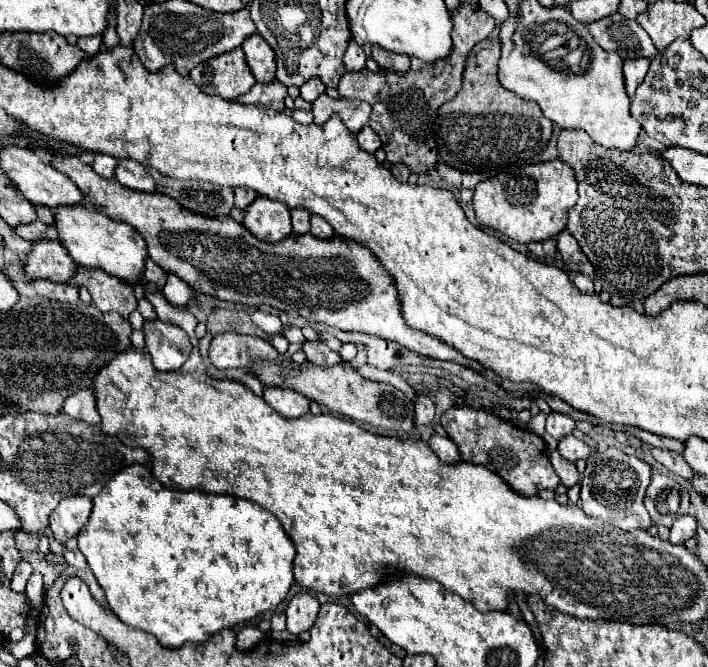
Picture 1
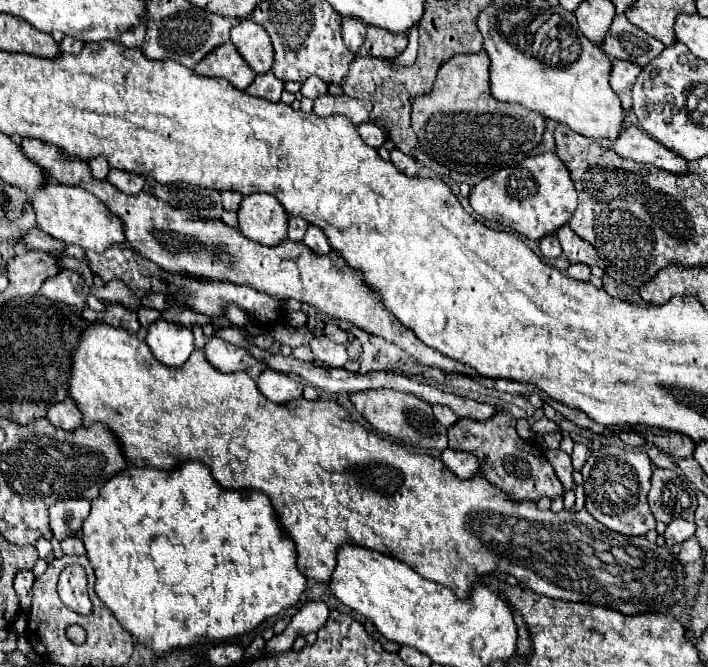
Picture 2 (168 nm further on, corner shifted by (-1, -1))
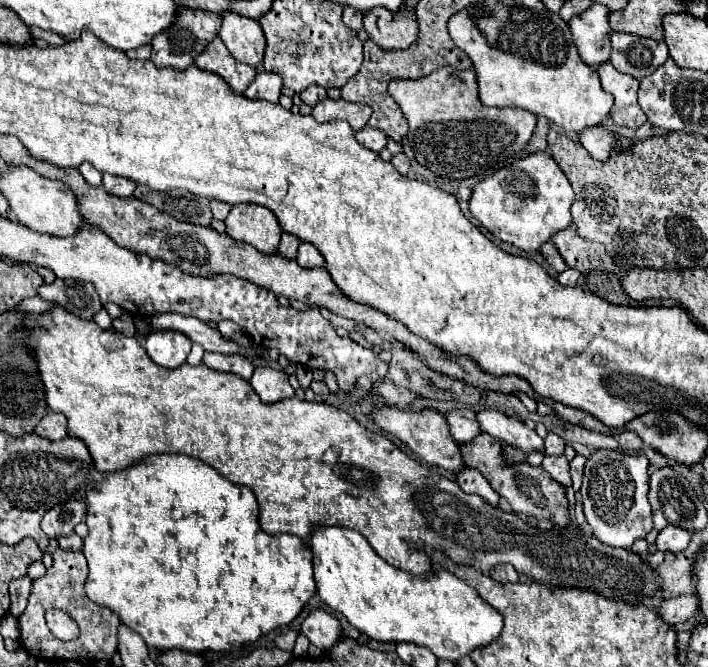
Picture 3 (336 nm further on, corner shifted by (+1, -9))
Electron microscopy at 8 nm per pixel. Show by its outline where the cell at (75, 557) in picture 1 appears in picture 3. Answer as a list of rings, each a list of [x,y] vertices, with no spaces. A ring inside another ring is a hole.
[[[78,534],[62,536],[62,538],[58,538],[58,544],[60,544],[62,550],[72,550],[72,552],[80,552],[82,550],[82,538]]]

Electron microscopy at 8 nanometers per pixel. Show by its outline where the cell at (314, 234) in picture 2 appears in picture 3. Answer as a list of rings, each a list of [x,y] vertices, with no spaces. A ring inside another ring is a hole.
[[[300,242],[296,262],[304,268],[318,268],[318,266],[324,266],[324,256],[318,252],[316,246],[312,246],[308,242]]]

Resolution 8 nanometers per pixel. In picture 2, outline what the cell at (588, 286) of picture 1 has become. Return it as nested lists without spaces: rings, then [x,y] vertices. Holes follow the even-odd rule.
[[[570,264],[568,276],[574,280],[588,280],[590,278],[590,266],[584,264]]]

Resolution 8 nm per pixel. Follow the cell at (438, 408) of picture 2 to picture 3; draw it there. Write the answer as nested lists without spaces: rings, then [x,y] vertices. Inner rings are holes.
[[[472,410],[446,412],[446,420],[448,420],[450,434],[456,442],[468,442],[482,432],[478,422],[476,422],[476,414]]]

